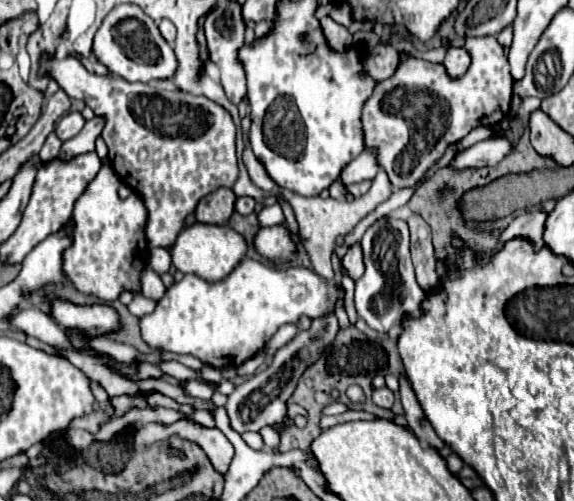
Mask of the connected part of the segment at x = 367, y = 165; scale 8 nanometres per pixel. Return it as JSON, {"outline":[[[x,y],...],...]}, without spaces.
{"outline":[[[369,148],[369,150],[363,150],[363,154],[359,154],[359,158],[351,160],[345,168],[343,168],[343,174],[341,174],[341,182],[345,186],[351,186],[355,182],[361,182],[361,180],[373,180],[375,174],[379,170],[379,164],[377,164],[377,150],[375,148]]]}

